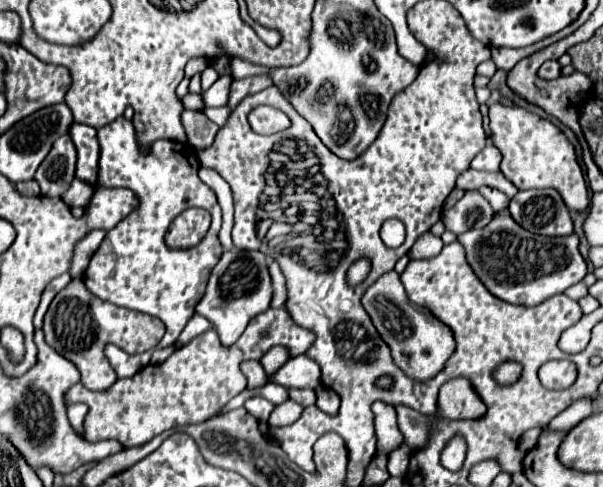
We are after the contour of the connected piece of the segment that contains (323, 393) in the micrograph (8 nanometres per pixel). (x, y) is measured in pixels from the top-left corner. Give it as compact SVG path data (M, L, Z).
M318 386L316 388L316 396L318 396L316 406L320 410L324 410L326 414L336 414L338 412L338 408L340 408L340 396L336 396L332 390L328 390L324 386Z

